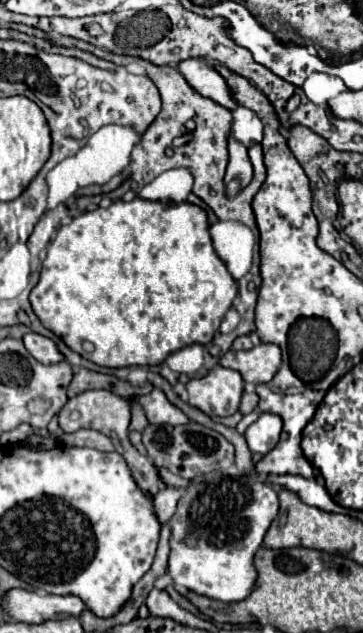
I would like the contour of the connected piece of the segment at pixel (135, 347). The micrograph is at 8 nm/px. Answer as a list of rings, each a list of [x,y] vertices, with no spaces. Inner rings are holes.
[[[134,198],[130,202],[124,200],[116,200],[112,202],[108,208],[96,208],[92,212],[84,212],[78,218],[74,218],[70,224],[60,226],[56,236],[52,238],[50,246],[48,246],[48,256],[42,262],[42,272],[40,272],[40,282],[32,288],[30,292],[30,304],[36,312],[36,316],[40,318],[40,322],[52,330],[56,336],[60,336],[66,346],[70,346],[74,352],[82,354],[84,358],[92,360],[98,366],[106,366],[106,368],[120,368],[120,366],[156,366],[160,362],[166,360],[168,354],[190,346],[190,344],[208,344],[224,314],[228,312],[228,308],[232,306],[236,294],[238,294],[238,284],[236,280],[230,276],[230,272],[226,270],[226,264],[218,258],[218,254],[212,248],[212,240],[210,240],[210,232],[208,232],[210,224],[208,224],[208,214],[206,210],[202,210],[196,204],[190,202],[180,202],[180,204],[164,204],[164,202],[152,202],[152,200],[144,200],[144,198]],[[88,340],[94,344],[94,352],[84,352],[82,350],[82,342]]]

